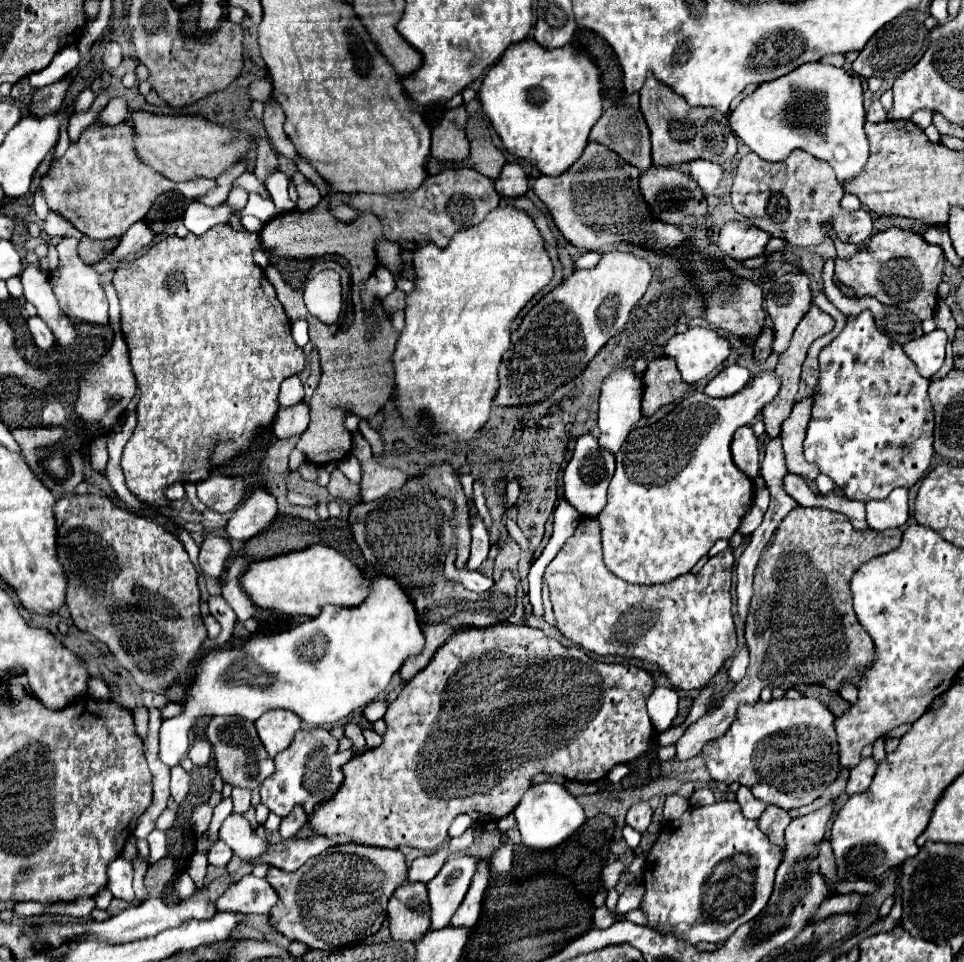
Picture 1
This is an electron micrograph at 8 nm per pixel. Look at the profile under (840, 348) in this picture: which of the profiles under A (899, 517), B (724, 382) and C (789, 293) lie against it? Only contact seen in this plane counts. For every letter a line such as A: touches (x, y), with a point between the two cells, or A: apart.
A: touches (888, 495)
B: apart
C: apart

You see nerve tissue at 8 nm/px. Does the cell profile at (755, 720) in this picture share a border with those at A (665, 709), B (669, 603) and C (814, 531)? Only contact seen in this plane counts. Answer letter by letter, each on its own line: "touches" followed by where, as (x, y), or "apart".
A: apart
B: apart
C: touches (731, 723)

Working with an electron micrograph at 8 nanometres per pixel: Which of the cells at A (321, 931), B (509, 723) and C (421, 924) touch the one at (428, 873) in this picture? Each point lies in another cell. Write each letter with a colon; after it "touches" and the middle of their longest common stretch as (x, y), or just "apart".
A: touches (406, 871)
B: touches (437, 848)
C: touches (416, 881)

